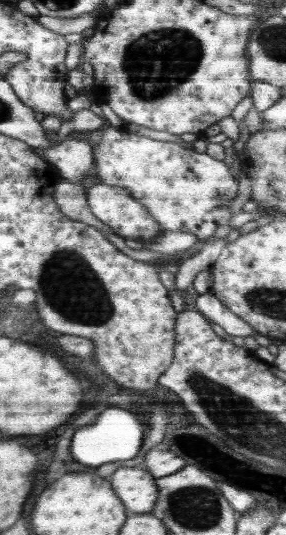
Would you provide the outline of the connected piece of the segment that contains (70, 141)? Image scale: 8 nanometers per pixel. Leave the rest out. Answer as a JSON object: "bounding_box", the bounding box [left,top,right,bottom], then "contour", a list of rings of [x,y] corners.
{"bounding_box":[31,134,94,185],"contour":[[[80,134],[67,135],[51,148],[31,147],[38,156],[49,161],[65,181],[83,185],[84,178],[94,167],[93,145]]]}

